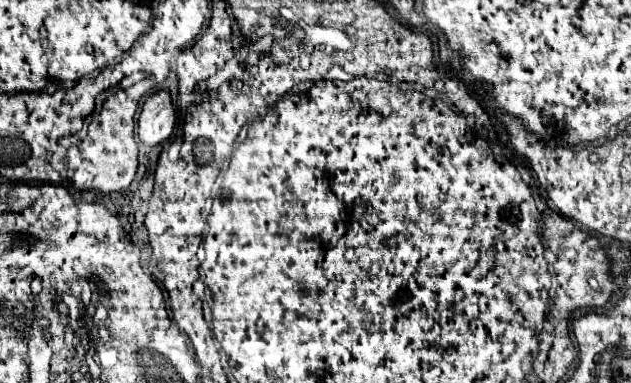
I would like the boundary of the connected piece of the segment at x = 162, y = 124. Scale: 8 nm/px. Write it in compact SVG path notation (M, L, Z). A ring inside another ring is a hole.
M163 89L145 99L137 125L139 139L149 147L161 145L171 137L175 127L175 111L169 91Z

